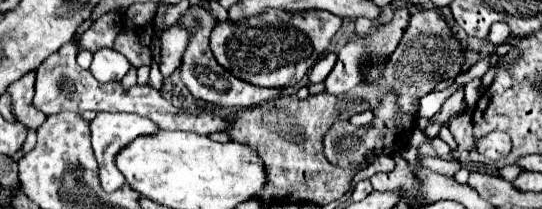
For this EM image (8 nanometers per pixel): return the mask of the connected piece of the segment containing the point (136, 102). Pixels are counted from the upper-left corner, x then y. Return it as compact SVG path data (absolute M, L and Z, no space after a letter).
M66 43L64 47L60 47L54 55L50 55L50 59L46 59L40 67L38 67L38 75L36 75L36 95L34 95L34 107L40 109L46 115L54 115L54 113L62 113L62 111L74 111L74 113L82 113L82 111L126 111L126 113L136 113L142 117L148 117L150 121L154 121L160 129L168 129L168 131L194 131L198 135L208 135L214 131L224 131L228 127L228 119L212 115L212 113L186 113L180 111L176 107L172 107L172 103L168 99L164 99L160 95L160 91L156 91L150 85L134 85L130 89L124 89L120 81L108 81L108 83L100 83L94 79L94 75L88 69L82 69L76 63L76 53L78 47L76 43Z

